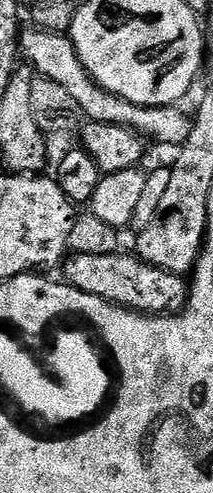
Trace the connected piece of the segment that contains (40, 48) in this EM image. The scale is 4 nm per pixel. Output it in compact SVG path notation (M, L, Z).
M39 28L31 29L25 29L19 35L18 41L23 57L24 54L28 57L29 63L27 62L27 65L39 77L50 78L58 84L62 84L62 88L66 88L66 92L70 92L70 96L76 101L77 107L88 113L87 117L91 121L128 126L145 139L157 138L160 142L169 142L172 148L179 147L180 143L186 140L190 118L189 115L186 116L179 110L179 105L145 106L137 102L131 102L126 98L120 98L119 95L112 94L109 90L104 90L89 76L88 70L82 64L71 37L67 33Z

